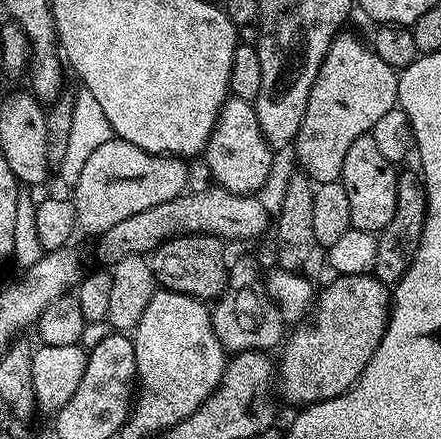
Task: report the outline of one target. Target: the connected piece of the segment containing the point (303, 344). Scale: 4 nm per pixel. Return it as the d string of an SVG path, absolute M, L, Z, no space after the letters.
M362 273L352 277L336 276L335 281L328 283L324 289L318 290L309 313L308 323L299 323L295 329L286 334L282 342L283 354L277 357L277 393L284 397L294 407L312 405L325 399L340 397L349 387L353 387L355 380L365 371L369 359L373 359L373 351L381 343L387 330L389 316L389 289L378 277Z

